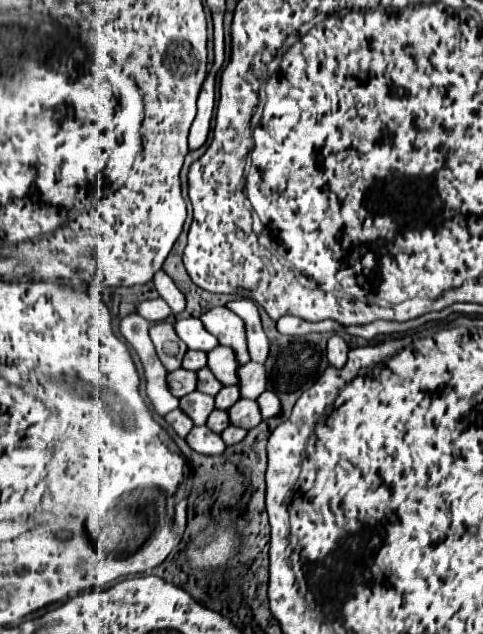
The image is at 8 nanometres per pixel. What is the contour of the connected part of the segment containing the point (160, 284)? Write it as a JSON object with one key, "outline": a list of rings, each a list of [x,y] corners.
{"outline":[[[158,271],[154,275],[154,285],[156,285],[160,297],[172,307],[174,313],[180,313],[186,307],[186,301],[184,301],[182,291],[176,287],[176,283],[164,271]]]}

